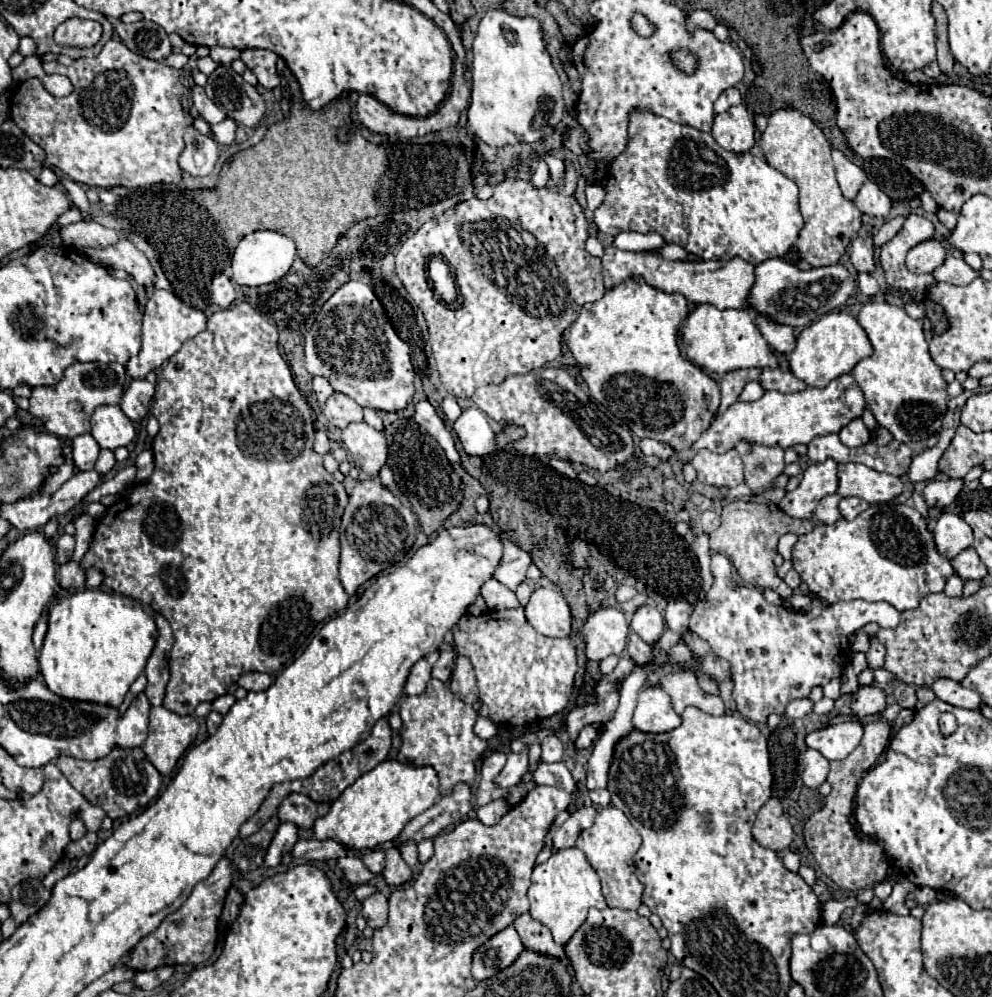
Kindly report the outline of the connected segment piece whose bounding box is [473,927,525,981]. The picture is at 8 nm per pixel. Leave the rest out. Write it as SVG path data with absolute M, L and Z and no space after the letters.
M507 927L483 943L473 955L473 977L483 981L493 977L497 971L507 969L525 951L517 931Z

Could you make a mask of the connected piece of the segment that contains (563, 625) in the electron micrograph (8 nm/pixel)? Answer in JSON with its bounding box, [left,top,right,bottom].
[525,587,571,637]

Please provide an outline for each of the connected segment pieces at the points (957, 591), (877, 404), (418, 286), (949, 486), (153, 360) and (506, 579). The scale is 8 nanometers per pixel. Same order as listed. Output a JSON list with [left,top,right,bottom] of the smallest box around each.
[[943,575,963,597],[851,301,947,443],[395,163,605,397],[923,479,963,507],[126,289,207,379],[495,541,533,591]]

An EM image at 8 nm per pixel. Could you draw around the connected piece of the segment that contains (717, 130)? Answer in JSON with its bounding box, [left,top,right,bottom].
[711,105,755,153]

